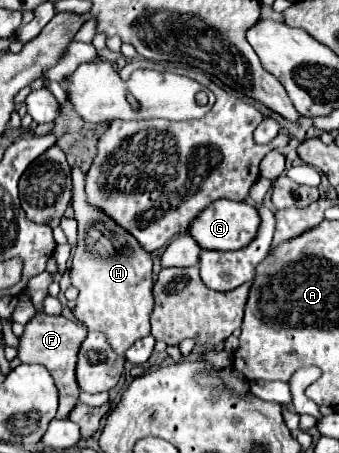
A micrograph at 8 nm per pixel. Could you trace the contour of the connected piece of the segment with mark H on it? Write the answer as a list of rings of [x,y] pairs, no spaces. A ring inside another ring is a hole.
[[[72,166],[72,182],[72,208],[78,222],[78,246],[70,268],[70,280],[80,290],[72,312],[88,330],[100,330],[106,334],[106,340],[114,352],[124,356],[124,352],[138,338],[150,334],[150,312],[154,306],[152,258],[128,230],[122,230],[122,226],[116,226],[110,216],[88,204],[84,190],[86,172],[80,170],[80,166]]]

